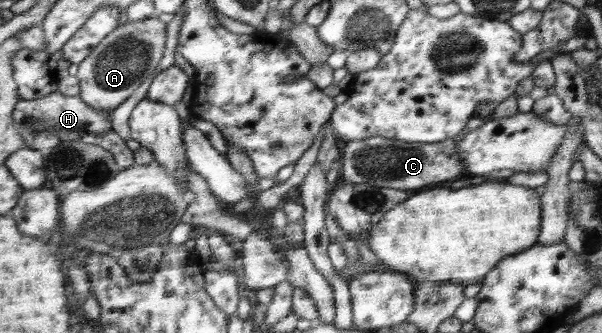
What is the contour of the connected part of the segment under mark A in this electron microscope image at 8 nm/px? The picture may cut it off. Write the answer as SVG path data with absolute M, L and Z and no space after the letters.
M158 17L129 21L115 29L80 66L82 97L97 111L111 113L129 101L135 91L159 69L167 47L167 25Z

